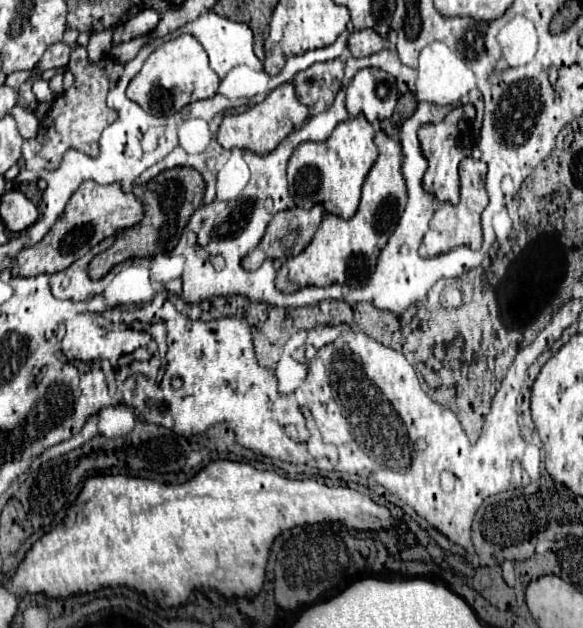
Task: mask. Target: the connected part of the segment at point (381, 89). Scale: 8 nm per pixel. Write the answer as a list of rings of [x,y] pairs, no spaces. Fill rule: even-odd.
[[[361,69],[347,87],[347,113],[357,117],[363,113],[369,123],[383,121],[393,115],[399,91],[395,79],[381,69]]]

